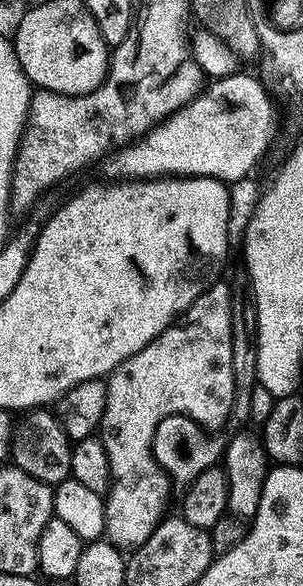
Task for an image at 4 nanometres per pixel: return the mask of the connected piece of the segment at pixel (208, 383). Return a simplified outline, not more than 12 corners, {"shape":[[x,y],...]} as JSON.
{"shape":[[216,282],[106,380],[105,535],[163,519],[169,416],[227,427],[232,306]]}

